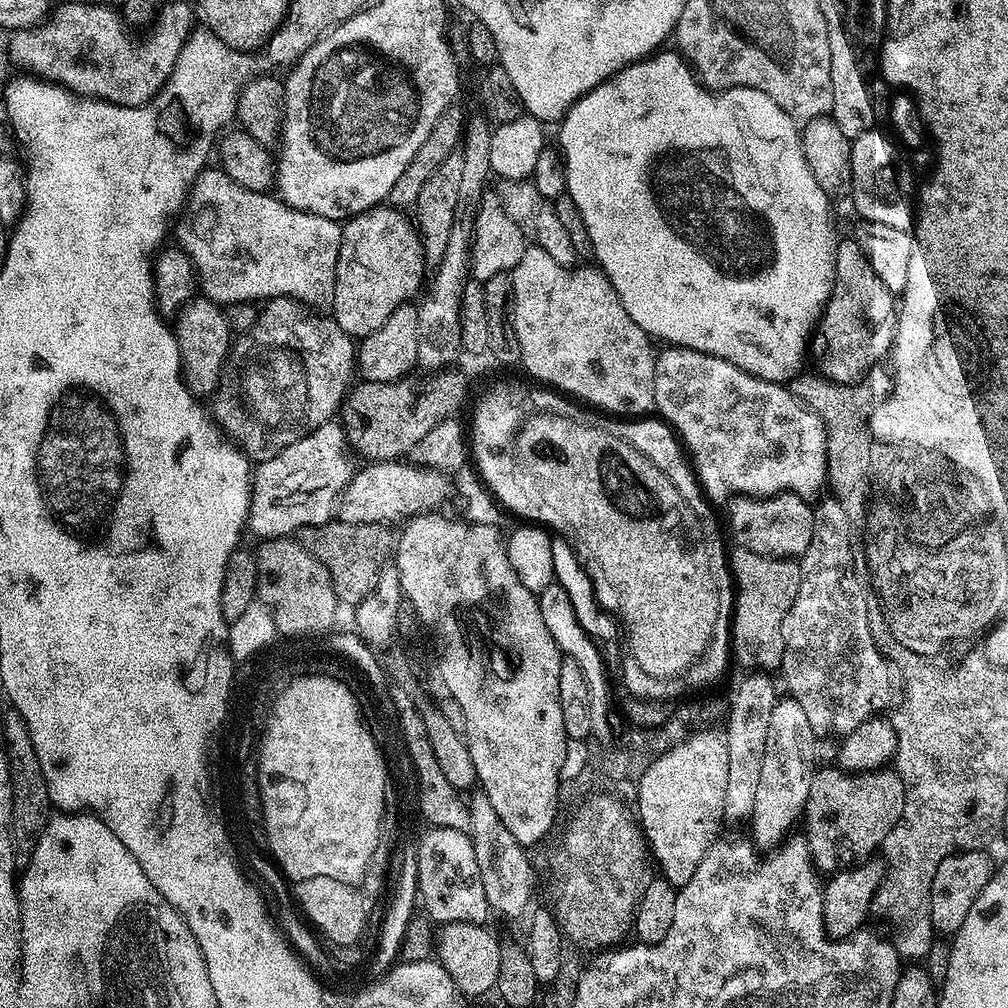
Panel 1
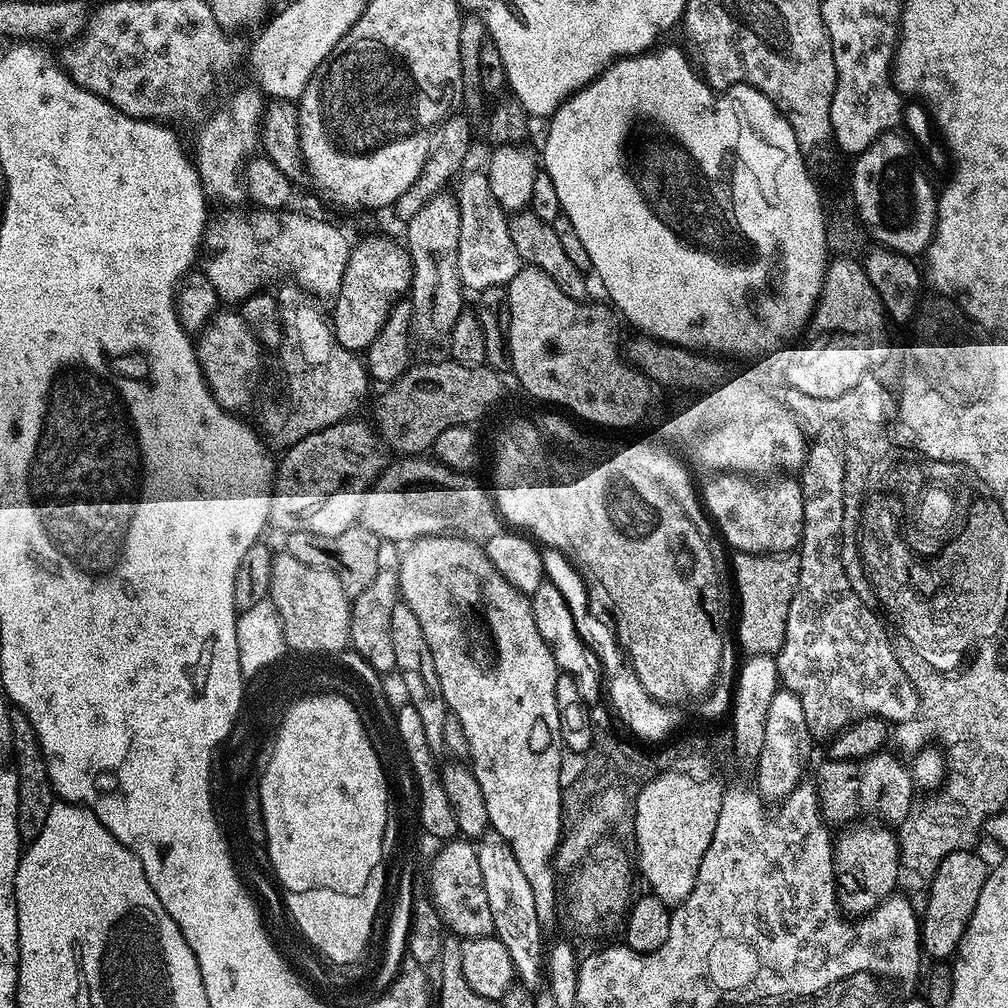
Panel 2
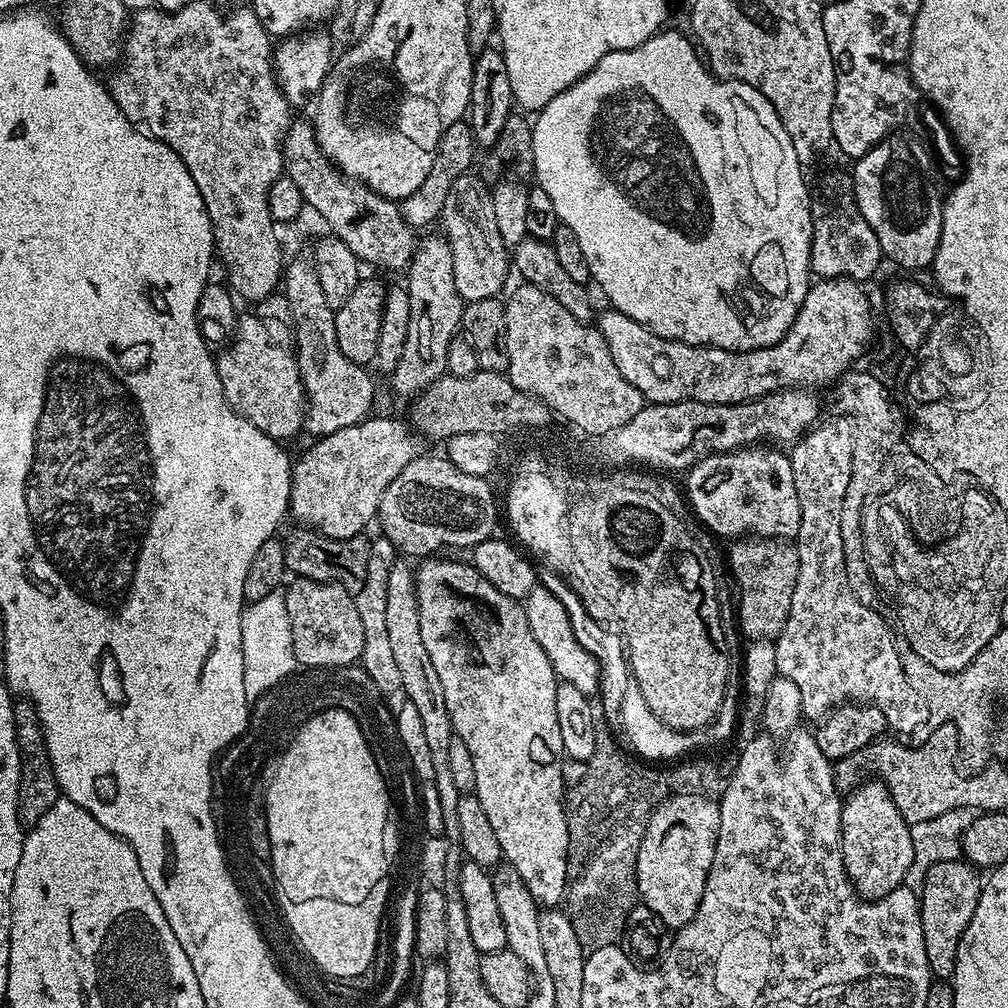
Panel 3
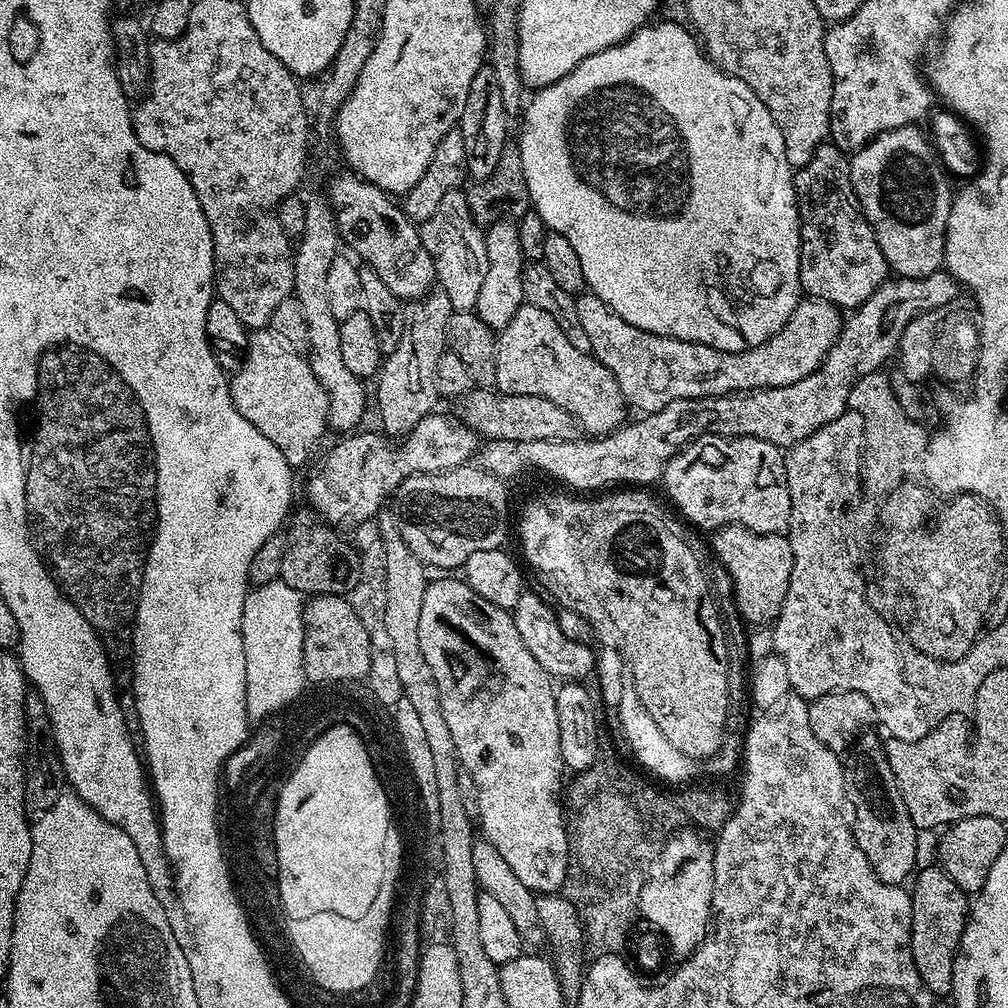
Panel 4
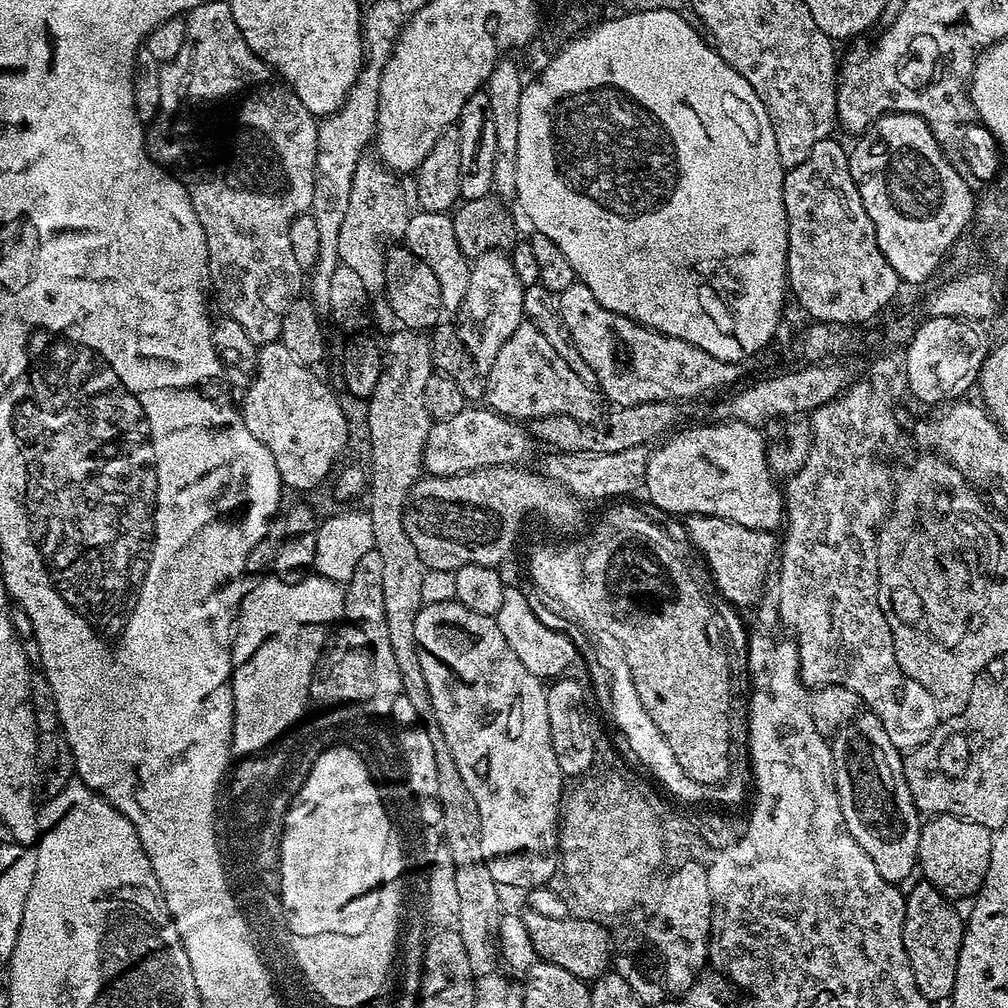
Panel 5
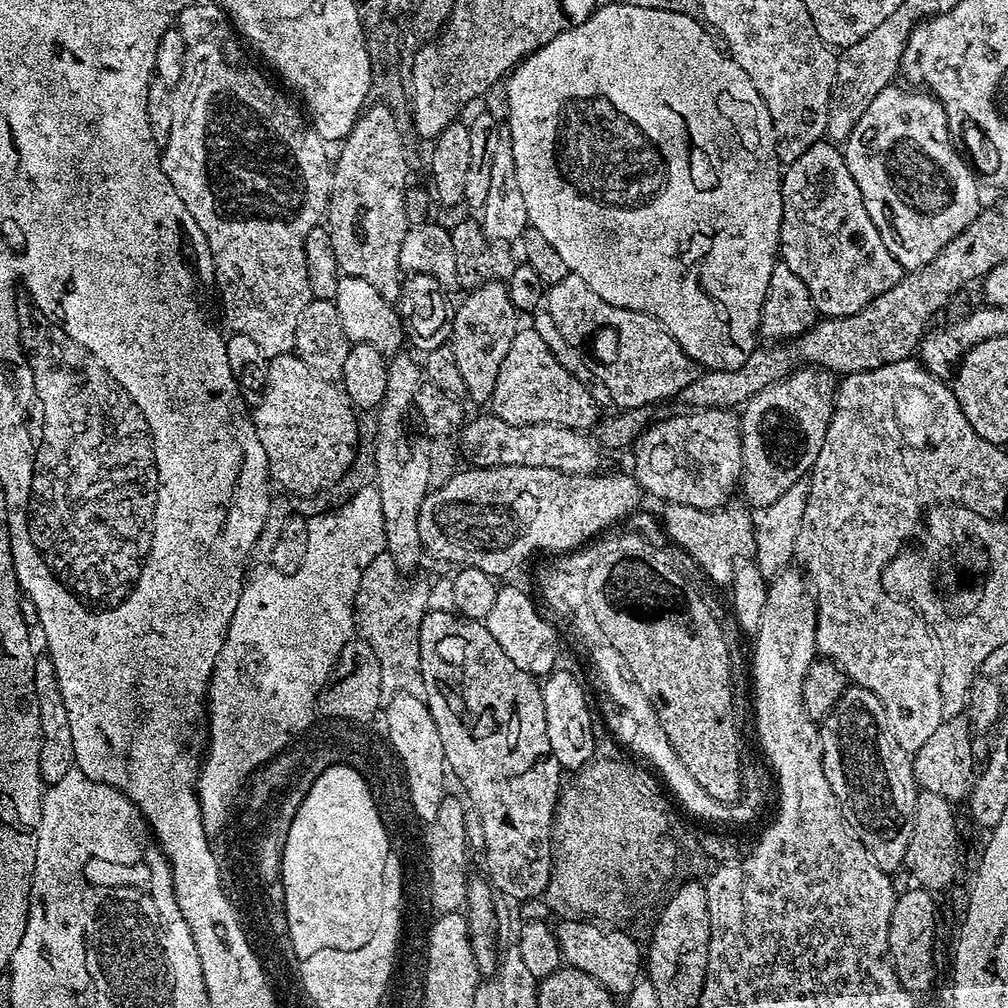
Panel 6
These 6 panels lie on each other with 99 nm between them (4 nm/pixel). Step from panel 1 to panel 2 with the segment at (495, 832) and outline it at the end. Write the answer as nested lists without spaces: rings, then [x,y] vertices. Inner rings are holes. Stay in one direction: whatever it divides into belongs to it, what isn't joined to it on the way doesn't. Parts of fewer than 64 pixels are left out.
[[[488,830],[479,838],[476,853],[482,870],[482,886],[486,886],[486,899],[490,901],[490,915],[494,918],[494,935],[510,954],[515,977],[527,989],[539,989],[540,972],[542,976],[542,963],[546,956],[540,946],[542,933],[538,926],[538,914],[534,911],[530,882],[526,882],[526,874],[522,874],[522,866],[518,866],[514,850],[510,850],[508,843],[496,832]]]

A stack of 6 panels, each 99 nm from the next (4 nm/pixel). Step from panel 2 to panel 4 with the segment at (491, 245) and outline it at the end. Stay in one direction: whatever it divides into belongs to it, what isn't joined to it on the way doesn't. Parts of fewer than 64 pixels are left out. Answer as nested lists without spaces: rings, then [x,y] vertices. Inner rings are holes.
[[[457,190],[446,194],[438,210],[434,210],[434,214],[430,214],[430,218],[419,225],[419,229],[422,246],[426,246],[436,271],[439,289],[444,291],[446,298],[450,298],[453,312],[473,311],[478,290],[482,290],[482,278],[486,278],[488,259],[485,229],[472,215],[465,193]]]

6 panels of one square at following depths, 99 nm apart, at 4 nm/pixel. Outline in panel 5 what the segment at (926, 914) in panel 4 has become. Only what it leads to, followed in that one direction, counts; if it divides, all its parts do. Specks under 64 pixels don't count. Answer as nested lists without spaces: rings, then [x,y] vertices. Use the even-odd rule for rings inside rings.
[[[919,882],[912,889],[907,889],[904,901],[904,929],[902,938],[906,946],[906,958],[910,958],[910,966],[914,970],[914,982],[918,982],[918,990],[930,1002],[947,1001],[954,990],[954,982],[958,978],[958,954],[962,950],[965,921],[956,913],[951,899],[943,896],[934,885]]]

